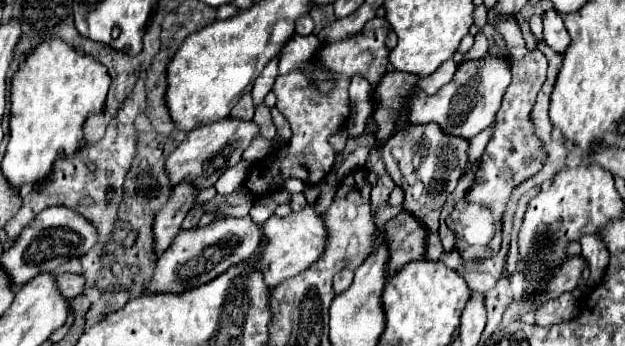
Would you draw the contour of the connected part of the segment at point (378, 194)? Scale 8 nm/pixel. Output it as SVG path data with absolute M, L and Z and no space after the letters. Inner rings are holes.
M388 174L378 176L378 182L372 188L372 210L376 210L380 204L386 204L390 192L394 190L394 182Z

